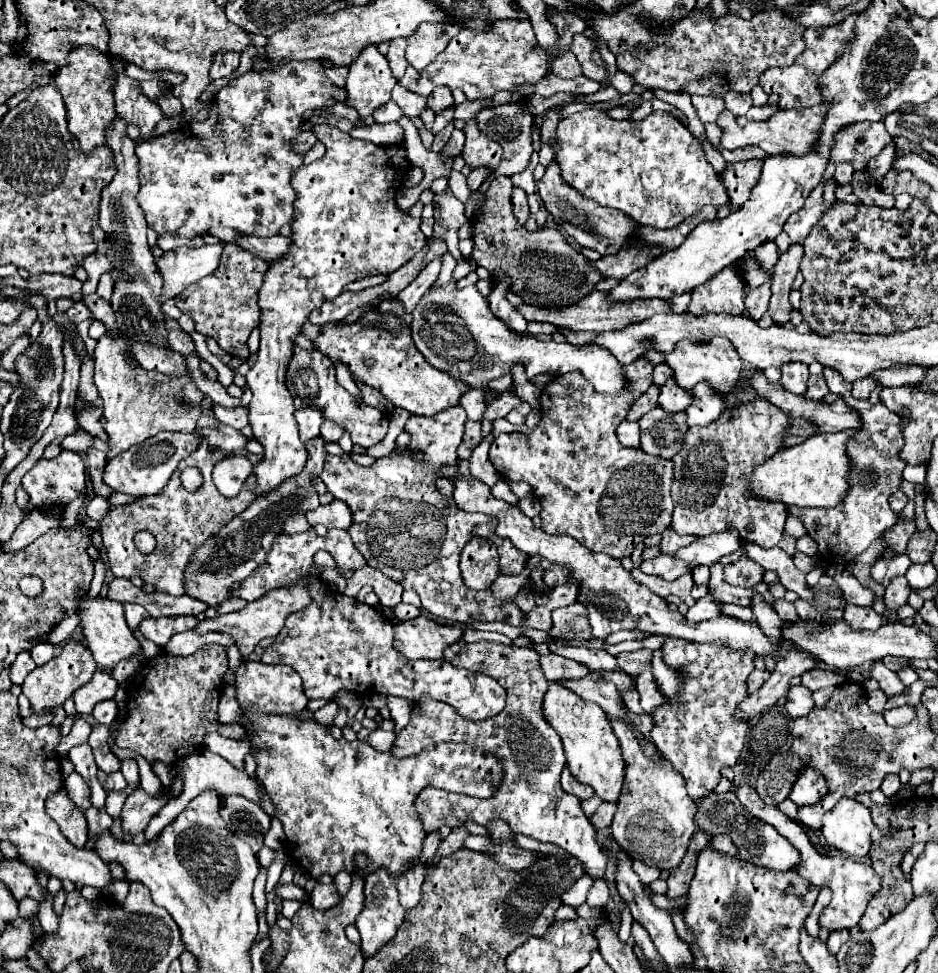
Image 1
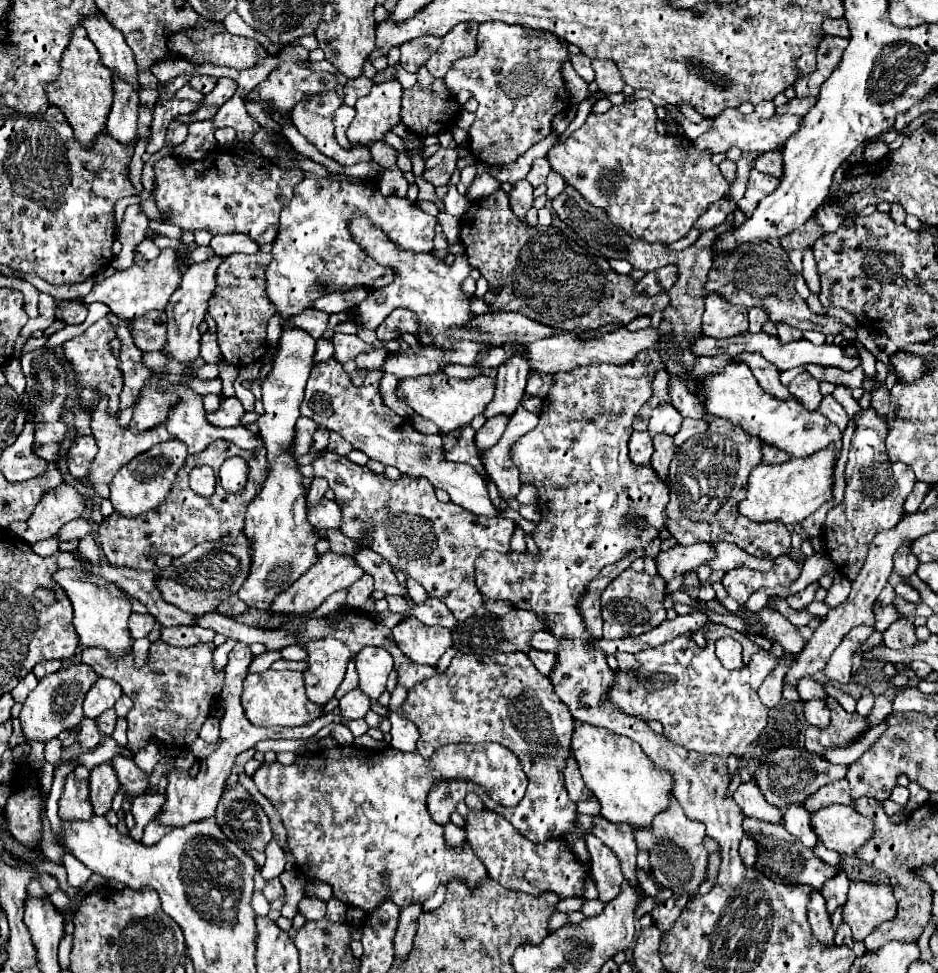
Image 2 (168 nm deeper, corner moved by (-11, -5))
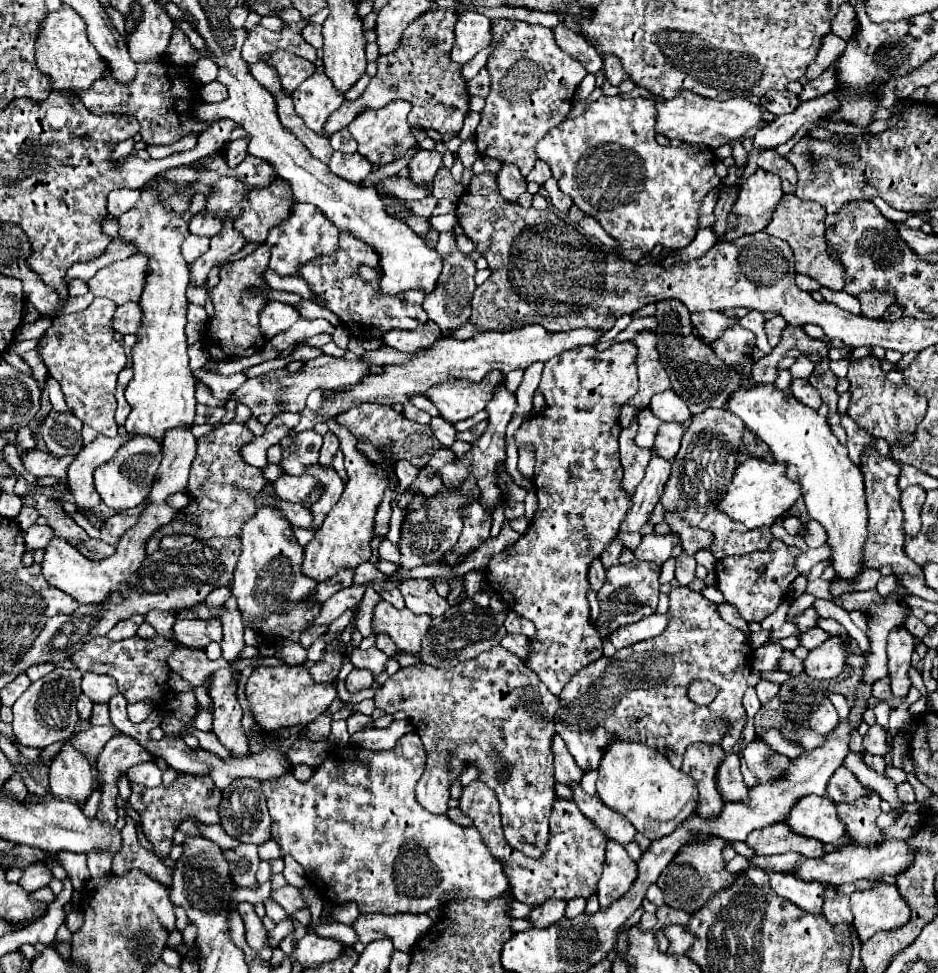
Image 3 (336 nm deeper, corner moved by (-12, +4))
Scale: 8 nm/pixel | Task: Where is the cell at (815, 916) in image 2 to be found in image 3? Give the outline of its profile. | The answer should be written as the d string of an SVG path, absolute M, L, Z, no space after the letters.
M773 871L767 873L769 873L769 883L777 895L793 901L803 911L821 913L823 889L825 889L821 883L803 881L791 873L773 873Z

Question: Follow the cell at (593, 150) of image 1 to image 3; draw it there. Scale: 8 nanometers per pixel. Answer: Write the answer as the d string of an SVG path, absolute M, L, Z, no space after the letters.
M603 95L589 103L583 115L573 119L565 117L559 125L549 129L549 133L535 145L535 151L537 157L551 167L559 189L569 195L585 215L601 223L601 227L619 243L621 257L631 263L643 259L655 245L661 245L663 249L687 247L695 239L699 227L703 197L719 185L715 155L709 147L695 143L663 147L655 141L653 101L645 97L621 99L619 95Z

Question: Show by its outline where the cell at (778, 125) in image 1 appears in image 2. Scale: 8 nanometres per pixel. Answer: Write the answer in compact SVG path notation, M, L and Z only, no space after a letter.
M724 110L720 116L714 118L714 124L712 128L702 134L698 140L694 140L696 148L700 150L710 150L710 152L728 152L730 148L740 148L742 152L778 152L786 140L798 132L802 120L798 116L792 116L792 114L784 114L784 116L772 116L768 120L762 120L758 118L756 114L740 114L738 110Z

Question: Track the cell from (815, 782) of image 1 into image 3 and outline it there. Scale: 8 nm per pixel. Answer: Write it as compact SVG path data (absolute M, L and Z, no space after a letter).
M839 767L833 773L833 779L829 781L829 787L827 787L827 797L837 801L837 803L849 803L849 801L865 797L869 793L871 793L871 789L863 787L857 781L857 777L845 767Z

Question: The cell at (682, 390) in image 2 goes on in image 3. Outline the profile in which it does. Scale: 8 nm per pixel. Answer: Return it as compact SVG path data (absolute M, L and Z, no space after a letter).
M665 391L665 393L659 393L659 397L653 397L651 403L649 403L649 409L661 421L685 423L685 421L691 419L691 413L689 413L687 405L673 391Z

